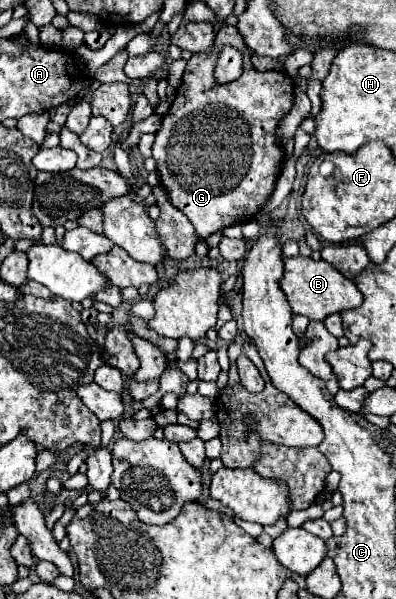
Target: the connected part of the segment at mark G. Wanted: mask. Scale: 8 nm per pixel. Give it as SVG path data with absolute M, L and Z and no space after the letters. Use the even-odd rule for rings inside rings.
M220 25L212 51L194 53L186 63L182 85L156 133L152 157L158 161L170 203L190 219L200 239L230 225L252 221L272 197L286 159L276 131L292 101L292 77L280 71L256 71L234 25ZM224 45L232 45L244 55L244 71L236 81L216 85L214 67Z

